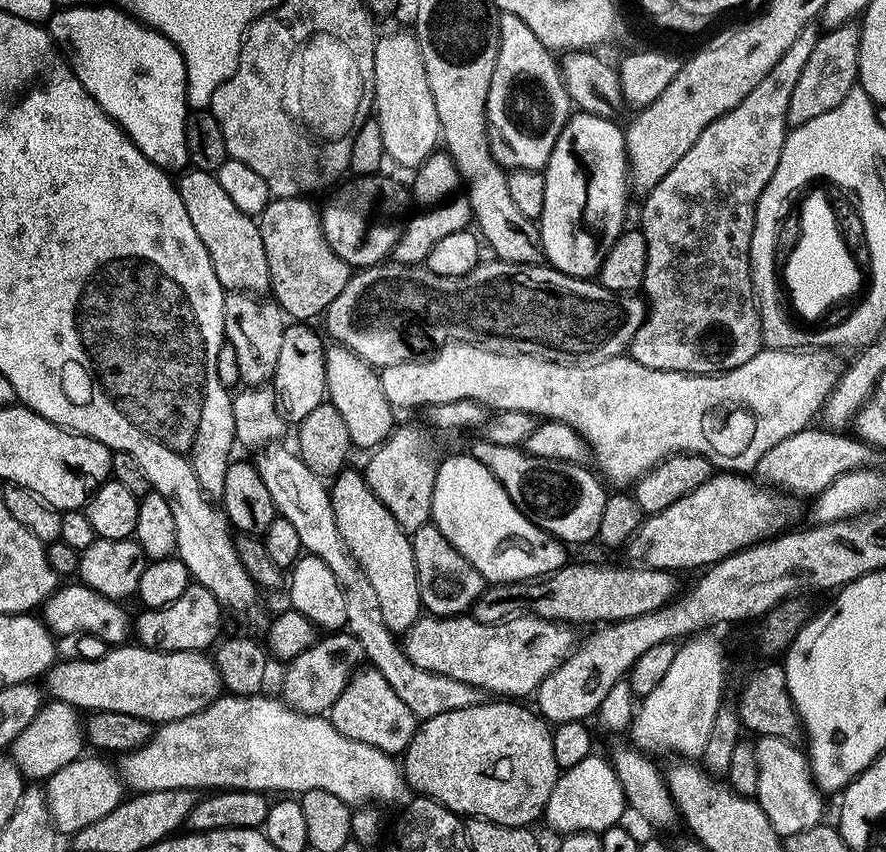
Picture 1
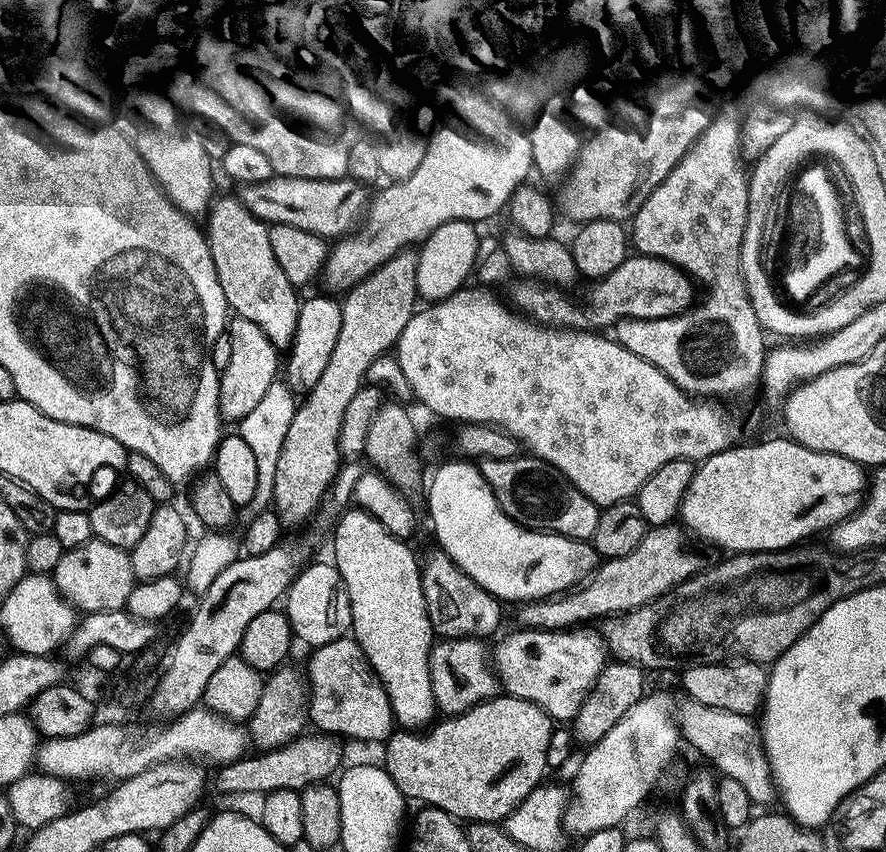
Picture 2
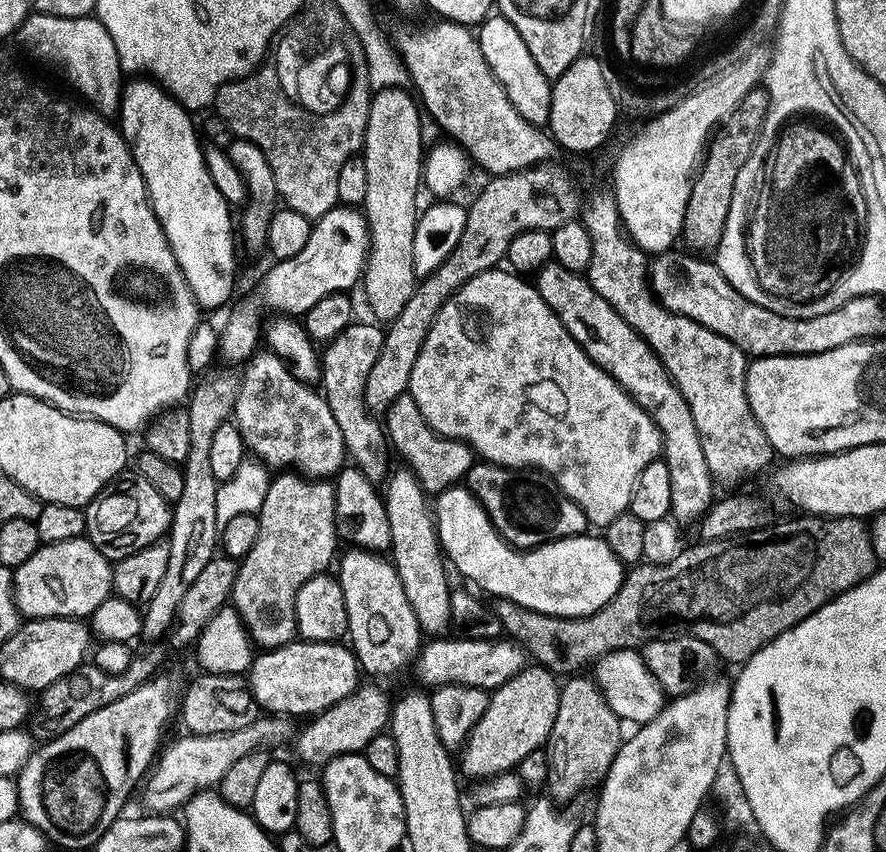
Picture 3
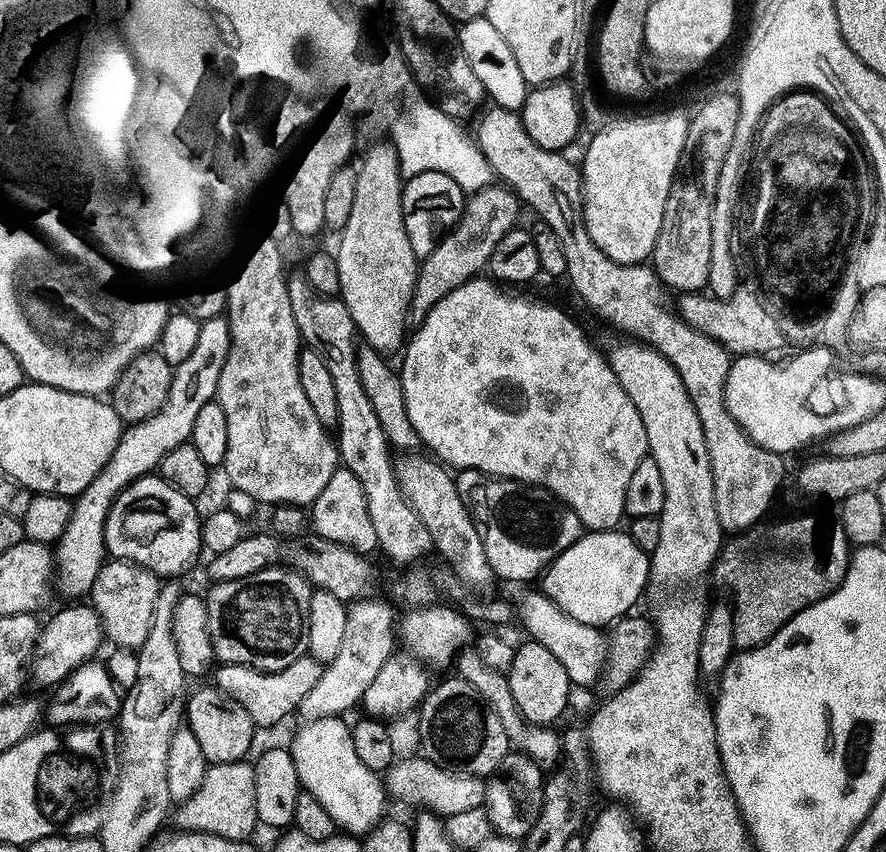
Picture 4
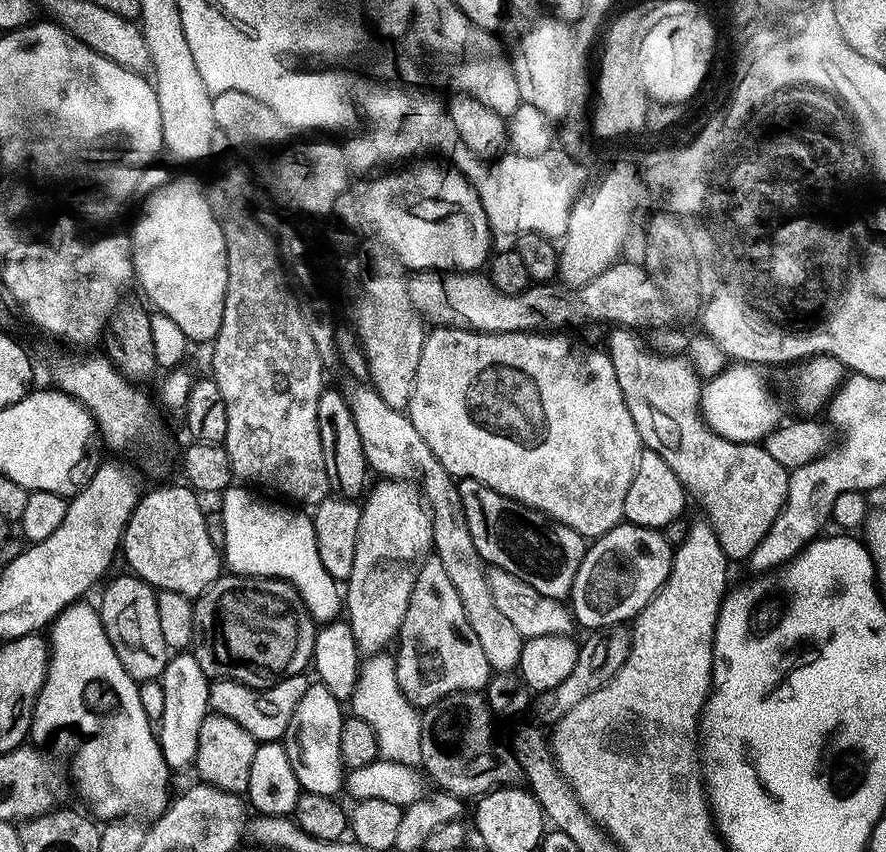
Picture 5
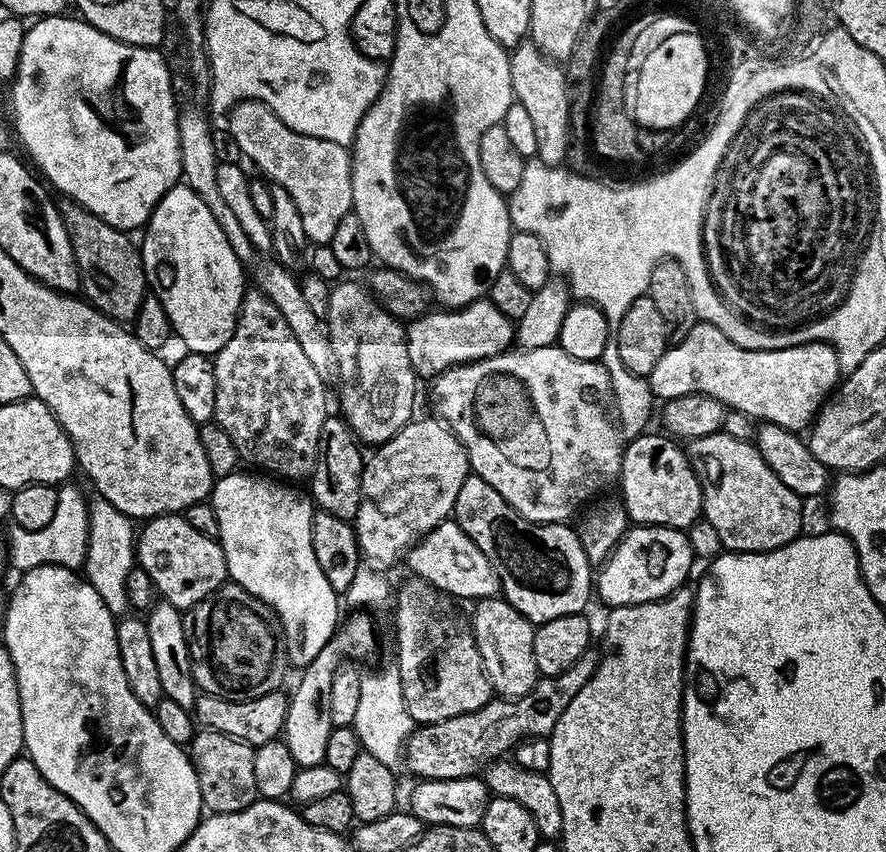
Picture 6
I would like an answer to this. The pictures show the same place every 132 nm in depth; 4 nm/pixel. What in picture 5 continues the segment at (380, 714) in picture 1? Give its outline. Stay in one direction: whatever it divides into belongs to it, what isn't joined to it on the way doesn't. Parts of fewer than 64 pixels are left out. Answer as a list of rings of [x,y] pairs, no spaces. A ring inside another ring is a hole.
[[[304,674],[287,676],[285,680],[279,680],[277,684],[271,684],[263,690],[239,684],[237,680],[212,680],[208,686],[208,707],[215,715],[236,722],[258,742],[280,742],[294,714],[294,706],[298,706],[302,694],[310,691],[306,677]]]

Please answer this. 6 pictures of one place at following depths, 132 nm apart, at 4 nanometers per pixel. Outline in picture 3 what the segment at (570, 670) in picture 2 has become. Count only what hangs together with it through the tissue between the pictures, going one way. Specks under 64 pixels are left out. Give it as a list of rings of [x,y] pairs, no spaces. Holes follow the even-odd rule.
[[[432,638],[421,647],[415,661],[414,669],[420,675],[425,689],[435,690],[447,684],[461,684],[471,688],[495,690],[501,688],[510,678],[514,678],[526,666],[526,652],[515,640],[470,640],[455,638]]]

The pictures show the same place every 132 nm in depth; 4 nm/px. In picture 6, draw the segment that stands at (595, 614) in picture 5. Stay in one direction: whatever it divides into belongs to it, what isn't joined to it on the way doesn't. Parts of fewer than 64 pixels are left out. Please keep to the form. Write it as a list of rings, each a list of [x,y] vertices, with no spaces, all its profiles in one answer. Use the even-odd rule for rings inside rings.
[[[632,526],[625,532],[624,537],[619,540],[612,549],[604,568],[595,573],[594,592],[597,597],[608,603],[609,609],[630,606],[631,604],[645,604],[651,600],[660,600],[664,596],[675,592],[677,588],[685,583],[688,571],[692,568],[694,557],[692,547],[688,541],[687,531],[679,528],[657,528],[655,526]]]

